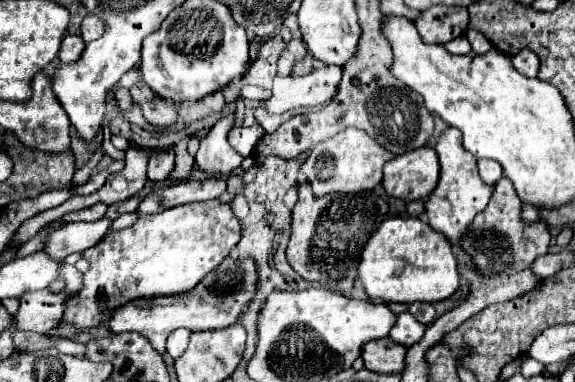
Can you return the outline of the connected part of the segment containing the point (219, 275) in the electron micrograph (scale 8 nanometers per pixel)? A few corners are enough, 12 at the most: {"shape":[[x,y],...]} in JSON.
{"shape":[[227,256],[191,292],[133,300],[109,330],[157,352],[177,328],[233,326],[255,300],[259,268]]}

